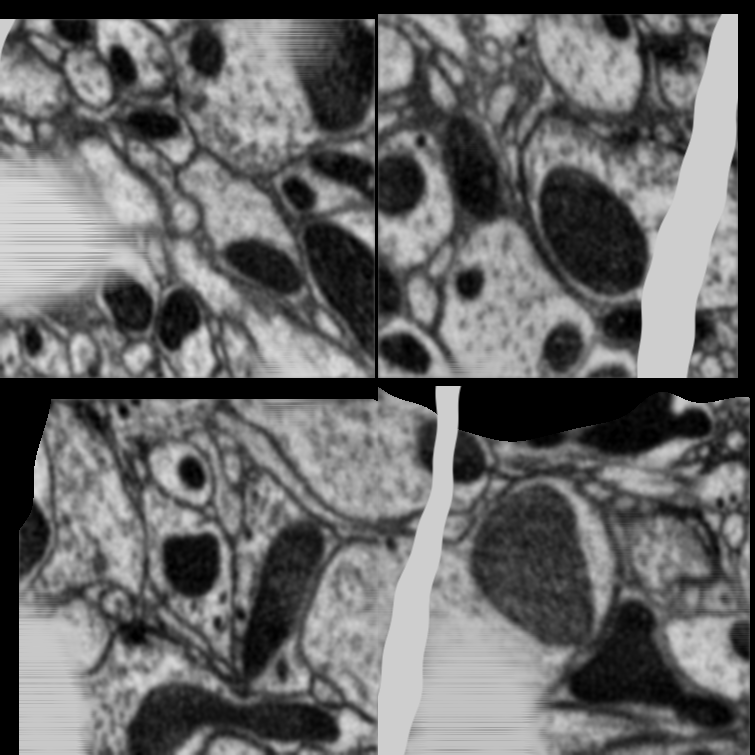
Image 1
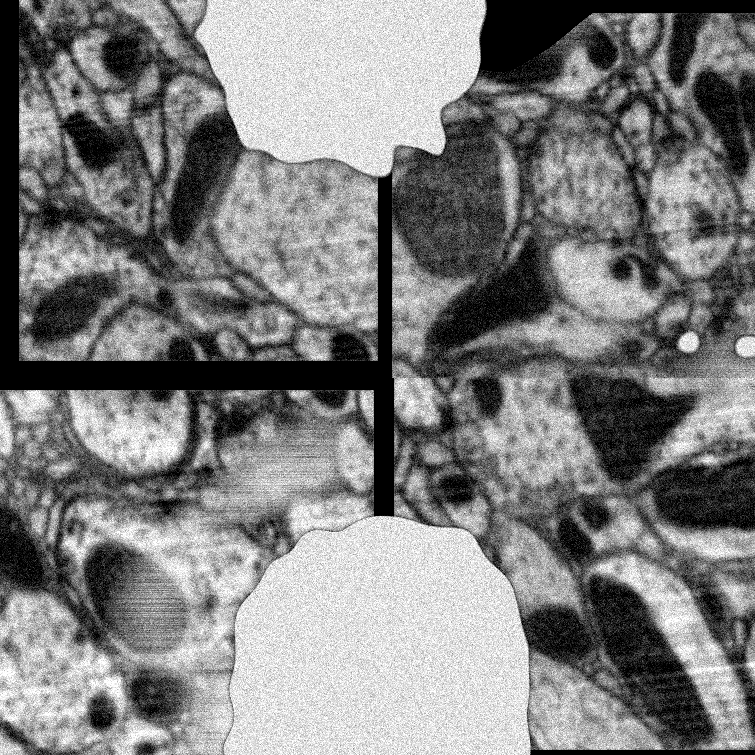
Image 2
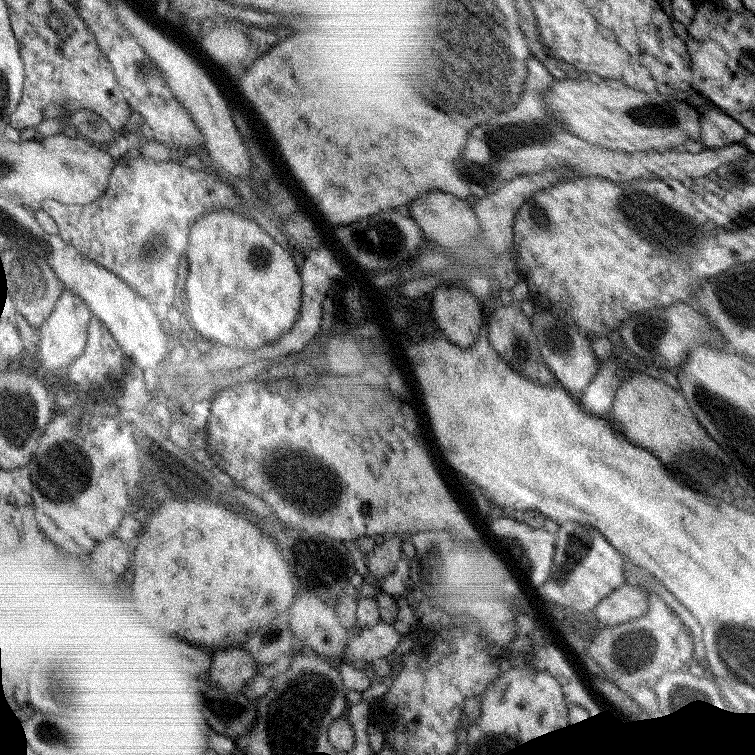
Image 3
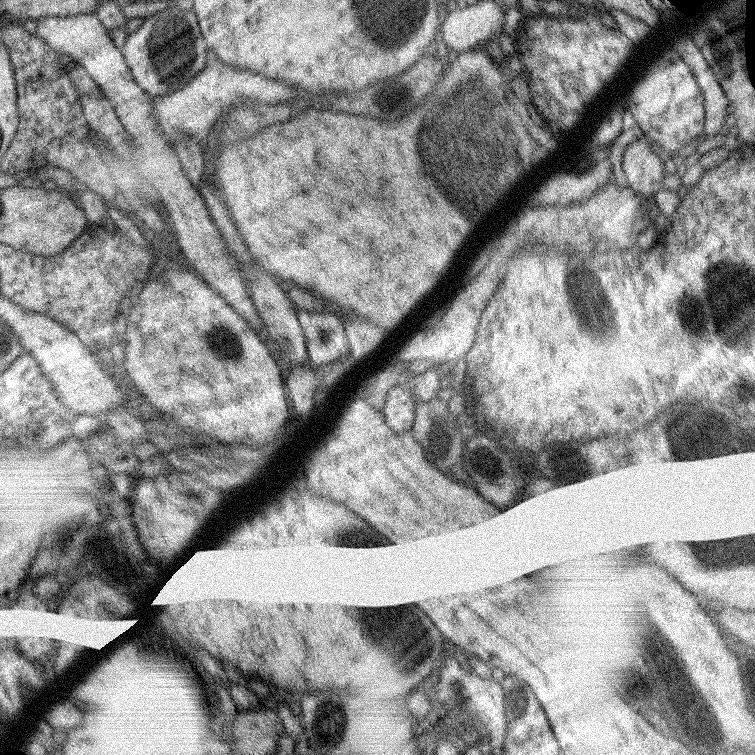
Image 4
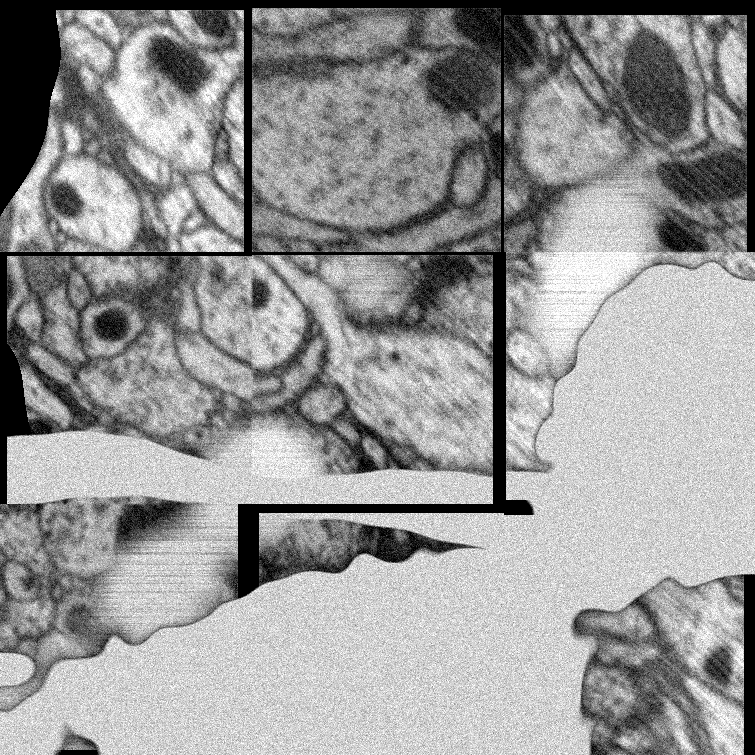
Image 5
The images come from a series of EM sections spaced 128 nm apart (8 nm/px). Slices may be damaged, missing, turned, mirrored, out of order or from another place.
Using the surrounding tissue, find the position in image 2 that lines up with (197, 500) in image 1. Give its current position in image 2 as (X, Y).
(111, 86)

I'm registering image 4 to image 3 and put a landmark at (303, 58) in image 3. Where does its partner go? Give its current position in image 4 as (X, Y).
(318, 139)

